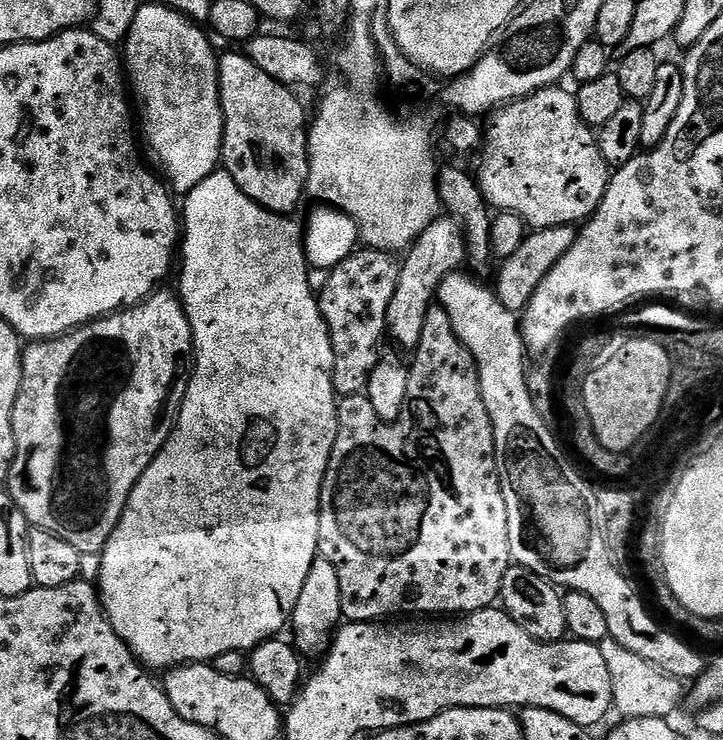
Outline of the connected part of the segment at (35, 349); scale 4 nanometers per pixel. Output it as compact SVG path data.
M157 290L146 300L114 312L110 316L101 316L98 320L75 329L65 335L51 340L38 340L29 343L22 352L24 369L20 393L14 402L12 425L16 439L16 457L8 475L6 491L14 498L14 502L23 510L29 525L41 528L47 532L58 534L58 538L66 538L70 546L77 548L80 553L103 553L108 545L108 539L114 534L118 522L122 518L124 508L128 505L134 486L142 478L142 474L154 462L154 458L163 450L164 443L172 436L176 427L176 417L180 415L180 404L188 389L188 377L194 367L194 349L192 347L192 327L184 313L184 305L175 291L163 292Z

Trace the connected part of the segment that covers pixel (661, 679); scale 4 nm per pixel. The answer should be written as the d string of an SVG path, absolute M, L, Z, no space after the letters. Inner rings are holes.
M614 639L600 643L602 659L606 661L606 670L610 670L610 686L612 687L612 706L626 720L638 718L668 718L686 696L686 688L675 676L666 674L658 666L654 666L646 658L626 650Z

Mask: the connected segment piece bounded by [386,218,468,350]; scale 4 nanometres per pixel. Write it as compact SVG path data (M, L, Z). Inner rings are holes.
M445 219L433 220L403 253L398 286L394 290L394 298L390 298L387 335L390 340L392 336L394 343L408 350L415 350L420 345L422 326L426 326L426 314L437 299L442 281L451 272L461 271L466 264L468 247L461 224L457 219Z

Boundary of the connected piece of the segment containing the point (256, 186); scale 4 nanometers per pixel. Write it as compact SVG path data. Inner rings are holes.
M243 51L228 52L219 57L220 62L220 105L224 111L224 147L222 149L222 168L229 172L238 182L238 186L254 202L258 202L263 208L269 208L272 212L281 214L292 214L292 211L300 204L300 199L305 199L308 190L308 129L309 121L304 121L304 108L300 105L300 100L295 96L297 94L291 87L276 81L269 74L266 74L261 67L256 66L254 62Z

